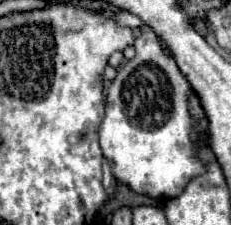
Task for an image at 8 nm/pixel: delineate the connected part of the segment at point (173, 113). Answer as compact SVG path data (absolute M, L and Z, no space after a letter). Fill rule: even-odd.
M145 29L135 39L135 57L117 69L117 77L113 79L107 103L105 103L105 117L99 125L99 145L103 151L103 157L111 165L113 177L133 189L135 193L145 193L151 197L165 197L173 199L183 193L185 185L207 171L205 163L197 157L195 147L203 145L205 141L191 141L191 129L195 125L195 119L189 113L189 97L191 89L187 79L181 75L175 61L163 53L163 47L157 39L157 35L149 29ZM123 95L137 95L137 105L123 105Z

